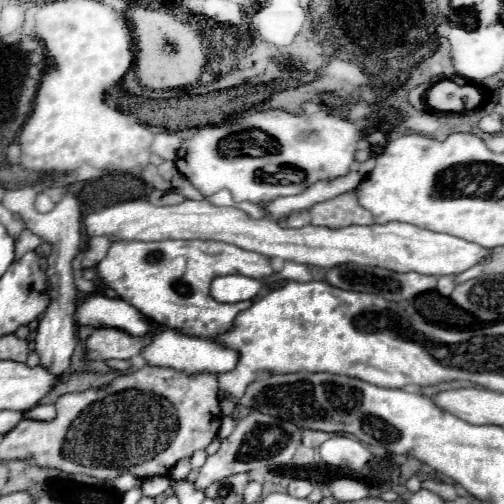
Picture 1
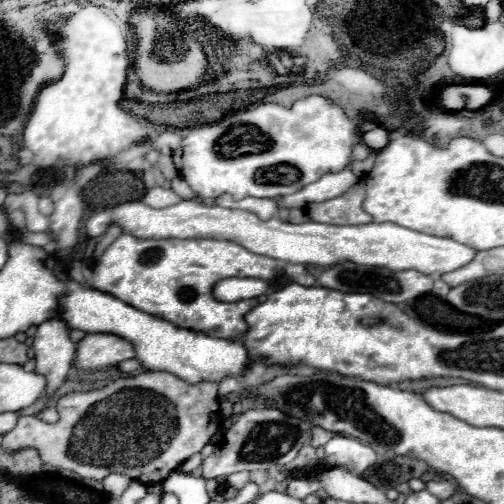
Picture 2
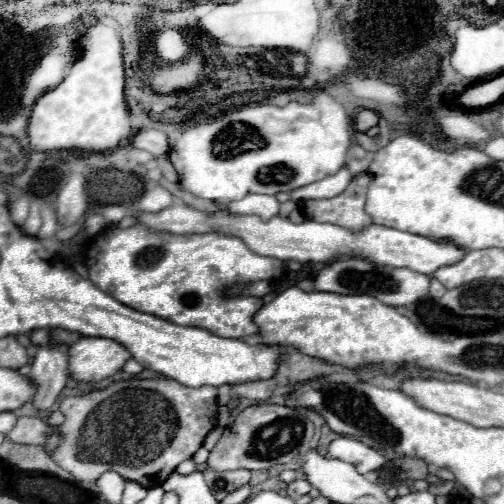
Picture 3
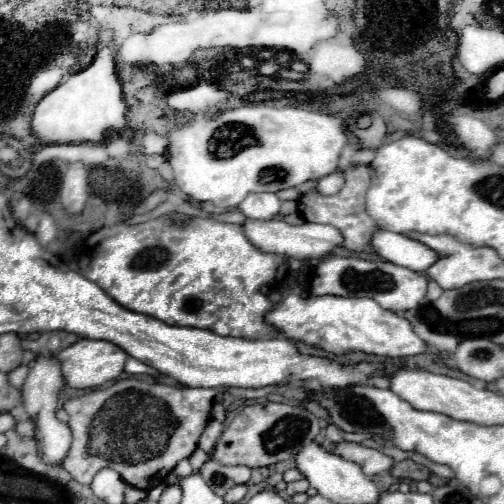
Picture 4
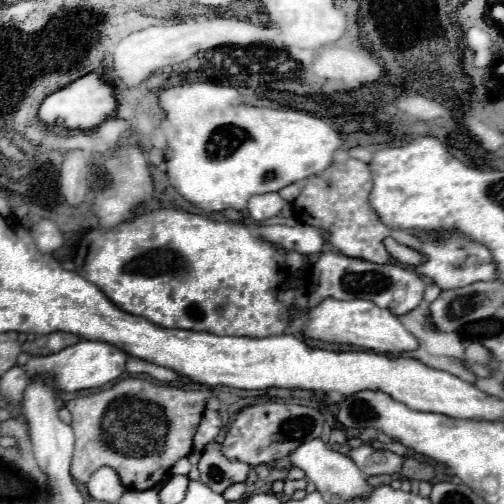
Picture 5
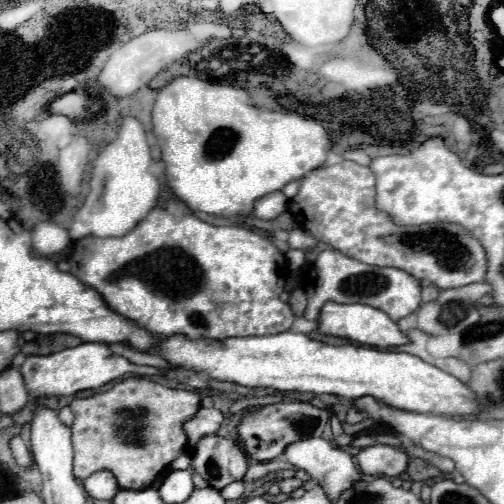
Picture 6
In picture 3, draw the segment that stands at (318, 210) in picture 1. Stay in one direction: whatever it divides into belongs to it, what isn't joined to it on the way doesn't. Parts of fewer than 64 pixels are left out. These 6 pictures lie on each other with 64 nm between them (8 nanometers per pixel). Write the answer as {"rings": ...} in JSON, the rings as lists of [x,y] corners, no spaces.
{"rings":[[[358,174],[350,186],[328,200],[304,202],[304,214],[316,222],[330,222],[344,228],[360,230],[364,224],[372,224],[372,218],[364,212],[364,200],[368,190],[368,174]]]}

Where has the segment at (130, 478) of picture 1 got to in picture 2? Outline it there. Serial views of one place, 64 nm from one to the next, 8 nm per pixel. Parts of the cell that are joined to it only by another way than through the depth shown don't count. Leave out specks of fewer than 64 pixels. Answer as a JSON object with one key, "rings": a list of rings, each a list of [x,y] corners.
{"rings":[[[112,474],[112,476],[106,476],[106,478],[102,480],[104,490],[106,490],[112,498],[120,498],[122,492],[128,488],[130,482],[132,482],[132,480],[130,480],[128,476],[124,476],[124,474]]]}

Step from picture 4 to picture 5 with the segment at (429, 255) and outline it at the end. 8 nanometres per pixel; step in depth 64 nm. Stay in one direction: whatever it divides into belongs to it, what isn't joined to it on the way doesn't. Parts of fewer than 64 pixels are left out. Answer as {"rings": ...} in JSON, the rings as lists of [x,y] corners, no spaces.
{"rings":[[[384,238],[382,244],[384,244],[386,252],[388,252],[398,264],[402,264],[402,266],[416,268],[416,266],[420,266],[420,264],[426,262],[426,258],[424,258],[422,252],[418,252],[418,250],[406,246],[406,244],[400,244],[400,242],[396,242],[394,238]]]}

